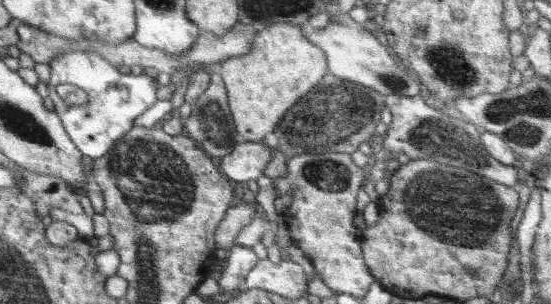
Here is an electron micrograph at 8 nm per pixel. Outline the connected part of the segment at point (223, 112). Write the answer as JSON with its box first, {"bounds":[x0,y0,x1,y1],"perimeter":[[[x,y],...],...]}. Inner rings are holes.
{"bounds":[183,71,242,159],"perimeter":[[[218,71],[211,73],[209,87],[192,103],[191,113],[187,119],[183,119],[185,134],[200,143],[203,149],[208,150],[215,159],[220,159],[233,151],[233,148],[242,142],[230,107],[228,93],[224,86],[221,74]]]}

